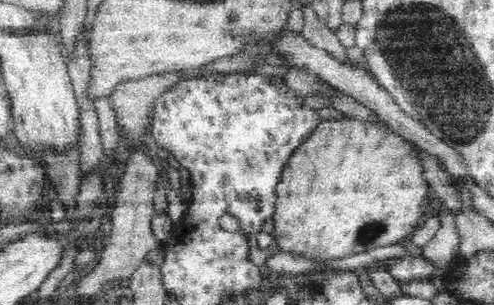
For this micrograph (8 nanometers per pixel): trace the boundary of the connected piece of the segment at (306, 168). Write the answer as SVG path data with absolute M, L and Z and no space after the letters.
M345 115L343 119L336 119L336 121L321 120L314 128L314 133L296 151L292 151L292 155L288 157L280 175L280 185L276 188L277 201L273 216L275 228L271 235L280 251L298 254L310 260L325 261L344 258L376 247L399 244L405 241L426 215L432 212L433 193L424 175L421 157L419 157L422 149L418 149L410 140L396 134L389 123L378 117L370 123L370 121L362 121L358 117Z

